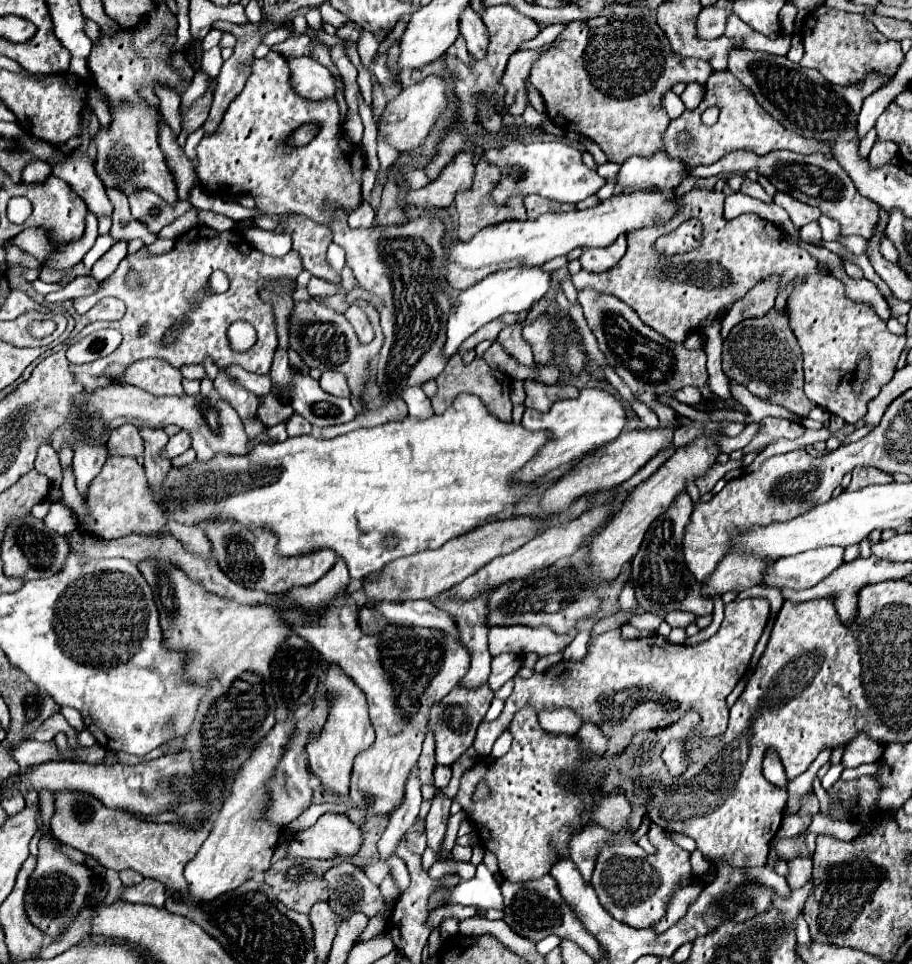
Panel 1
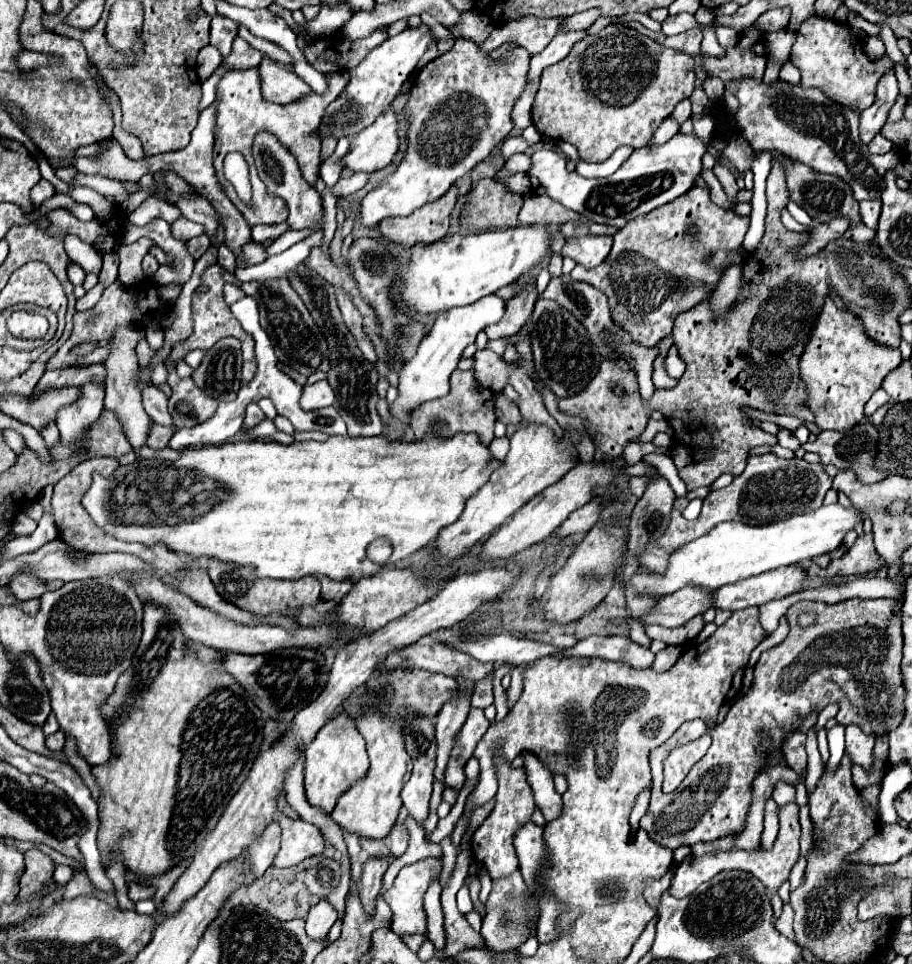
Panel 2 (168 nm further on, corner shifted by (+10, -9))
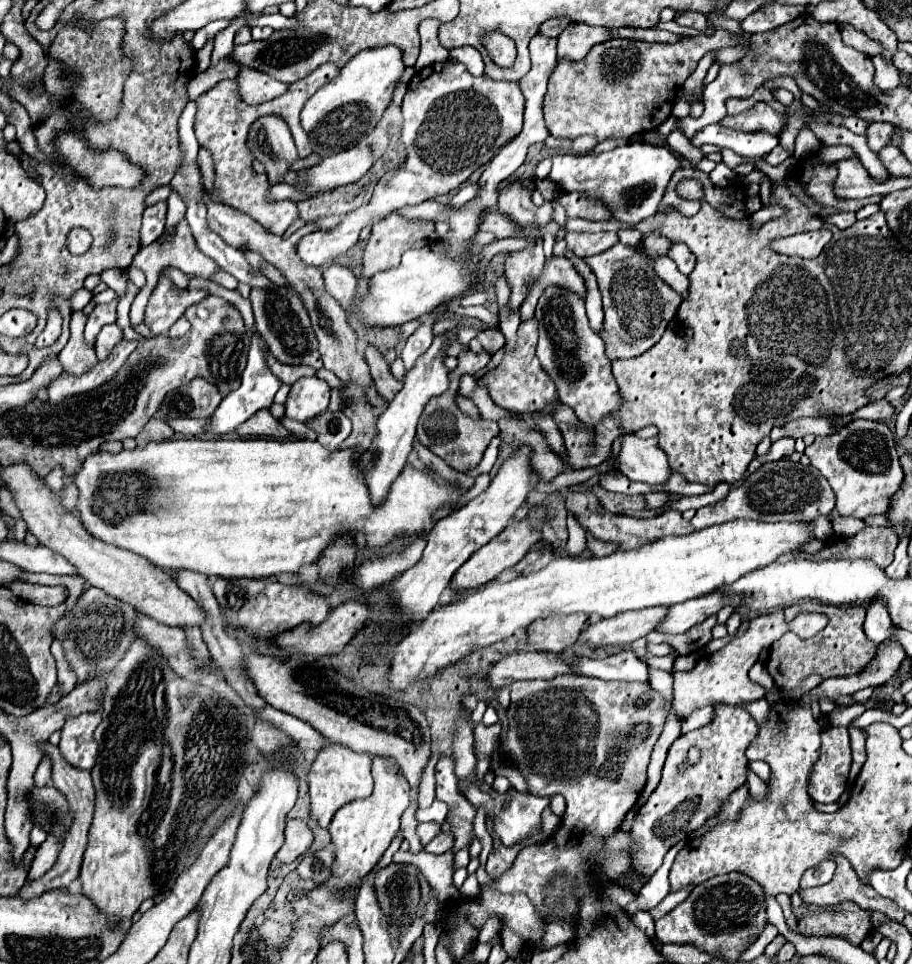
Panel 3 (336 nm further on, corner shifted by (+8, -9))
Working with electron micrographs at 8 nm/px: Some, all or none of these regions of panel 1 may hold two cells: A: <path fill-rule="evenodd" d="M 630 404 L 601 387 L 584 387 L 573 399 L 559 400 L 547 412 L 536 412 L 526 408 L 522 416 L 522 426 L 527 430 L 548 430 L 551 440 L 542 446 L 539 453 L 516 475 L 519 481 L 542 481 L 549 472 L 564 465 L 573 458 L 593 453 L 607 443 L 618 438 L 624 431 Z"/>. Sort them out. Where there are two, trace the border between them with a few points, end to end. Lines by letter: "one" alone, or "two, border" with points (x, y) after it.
A: one

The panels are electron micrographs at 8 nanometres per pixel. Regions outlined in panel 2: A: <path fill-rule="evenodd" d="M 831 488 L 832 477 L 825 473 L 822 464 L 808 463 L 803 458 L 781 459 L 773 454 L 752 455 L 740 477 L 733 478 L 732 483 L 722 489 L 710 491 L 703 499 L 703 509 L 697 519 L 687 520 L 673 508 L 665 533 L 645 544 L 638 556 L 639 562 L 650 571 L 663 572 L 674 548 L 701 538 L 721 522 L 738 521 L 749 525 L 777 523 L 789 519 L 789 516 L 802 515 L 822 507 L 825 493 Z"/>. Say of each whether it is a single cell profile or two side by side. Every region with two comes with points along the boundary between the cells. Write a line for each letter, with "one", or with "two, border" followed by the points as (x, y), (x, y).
A: one

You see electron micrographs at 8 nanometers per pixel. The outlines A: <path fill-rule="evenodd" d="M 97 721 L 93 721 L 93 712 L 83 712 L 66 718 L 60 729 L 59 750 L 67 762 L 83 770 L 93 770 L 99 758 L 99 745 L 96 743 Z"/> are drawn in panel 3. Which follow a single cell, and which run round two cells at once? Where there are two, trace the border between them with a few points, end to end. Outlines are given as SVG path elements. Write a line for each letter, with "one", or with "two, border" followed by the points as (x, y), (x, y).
A: one

